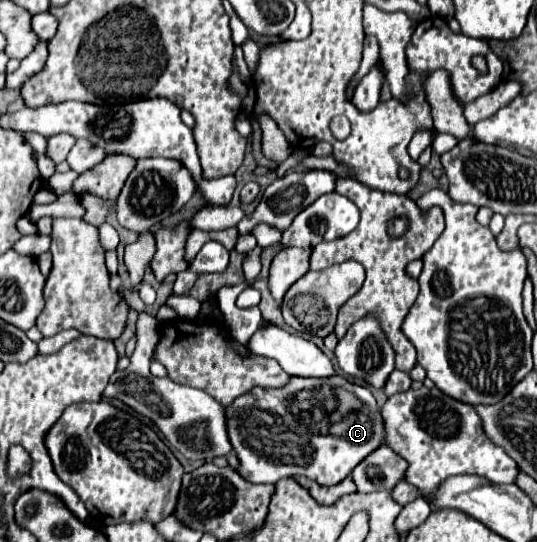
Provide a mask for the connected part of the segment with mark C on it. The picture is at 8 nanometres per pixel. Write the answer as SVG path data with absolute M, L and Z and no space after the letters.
M293 377L289 381L289 385L281 387L281 389L253 389L251 393L245 393L243 397L237 397L235 403L231 407L227 407L227 431L229 431L229 439L231 439L231 445L241 461L239 465L239 475L251 483L277 483L279 479L283 477L293 477L293 475L305 475L309 477L311 481L317 481L319 485L323 487L333 487L337 483L341 483L347 475L351 475L351 471L369 455L373 453L373 449L379 449L383 445L383 417L377 409L377 403L375 403L375 397L373 393L363 387L363 385L355 385L351 381L347 381L345 377L327 377L327 379L303 379L303 377Z

